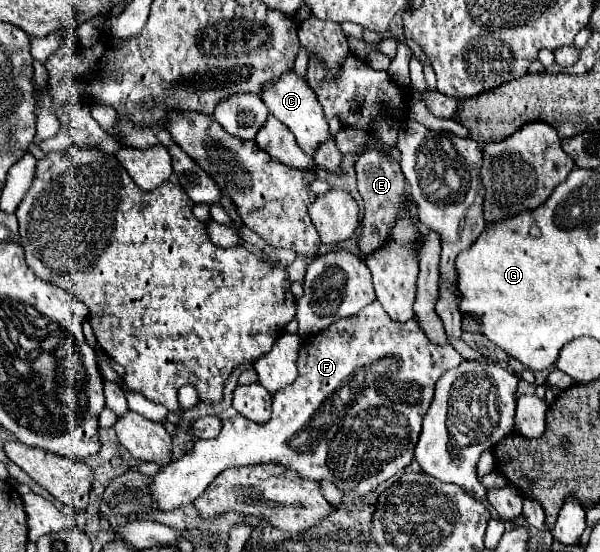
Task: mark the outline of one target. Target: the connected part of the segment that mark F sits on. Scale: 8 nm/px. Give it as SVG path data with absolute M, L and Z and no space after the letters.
M373 301L355 317L335 321L303 343L297 359L299 377L293 385L273 395L273 415L267 423L253 423L241 415L225 419L219 437L207 441L197 439L183 459L163 467L163 471L153 477L151 487L157 509L169 511L183 503L191 503L221 471L257 463L279 463L293 469L299 477L313 481L327 479L343 491L365 495L413 461L413 449L421 433L421 421L433 401L435 383L447 369L461 361L463 357L453 345L433 345L417 321L397 323L381 305L377 305L377 301Z

